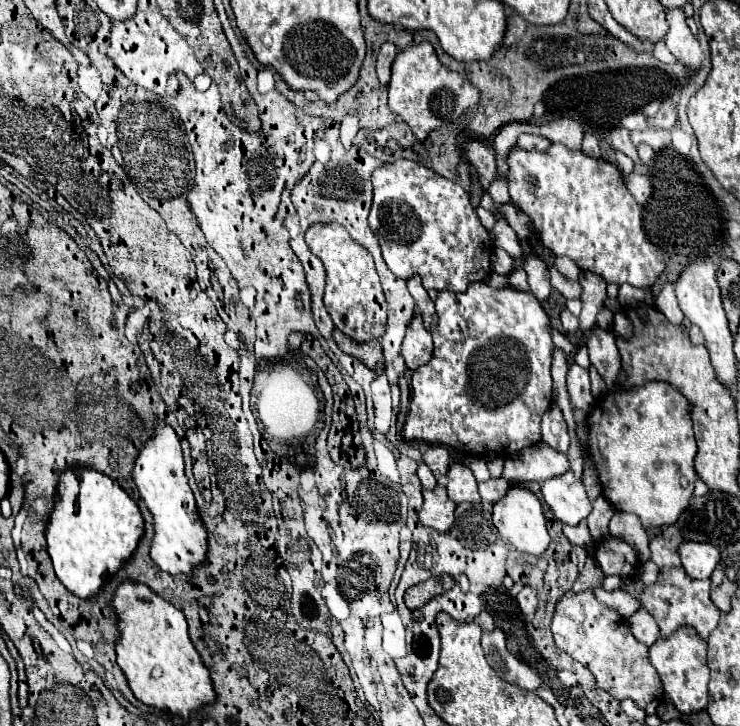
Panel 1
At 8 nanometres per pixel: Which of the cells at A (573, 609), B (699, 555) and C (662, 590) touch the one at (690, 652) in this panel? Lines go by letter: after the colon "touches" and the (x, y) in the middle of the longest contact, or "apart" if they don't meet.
A: touches (655, 670)
B: apart
C: touches (689, 628)

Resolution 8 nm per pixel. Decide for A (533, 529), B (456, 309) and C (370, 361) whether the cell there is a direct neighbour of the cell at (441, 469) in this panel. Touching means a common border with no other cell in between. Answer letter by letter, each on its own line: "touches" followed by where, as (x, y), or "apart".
A: apart
B: touches (438, 443)
C: apart

